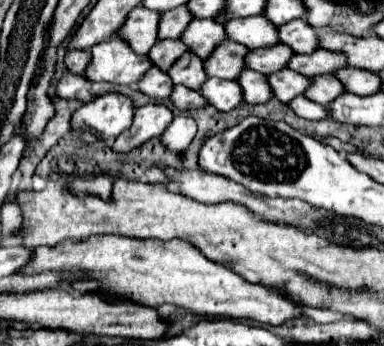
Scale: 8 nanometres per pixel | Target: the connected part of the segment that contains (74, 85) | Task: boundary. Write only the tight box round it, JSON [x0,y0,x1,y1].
[56,72,94,102]

